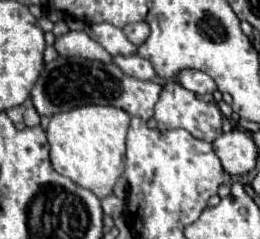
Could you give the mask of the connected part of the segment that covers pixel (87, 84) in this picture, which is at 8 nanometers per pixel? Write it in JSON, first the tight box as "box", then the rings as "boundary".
{"box":[31,56,163,120],"boundary":[[[59,56],[53,62],[45,64],[35,88],[31,90],[31,100],[39,116],[53,116],[57,112],[65,112],[85,104],[109,104],[109,106],[123,108],[131,116],[149,120],[153,116],[153,106],[159,100],[161,88],[163,88],[161,84],[127,76],[115,64],[101,64],[85,58]]]}

